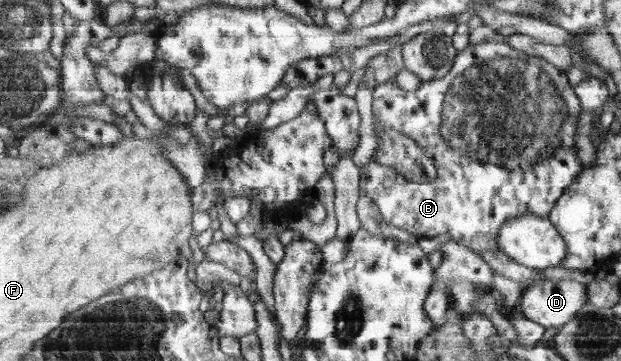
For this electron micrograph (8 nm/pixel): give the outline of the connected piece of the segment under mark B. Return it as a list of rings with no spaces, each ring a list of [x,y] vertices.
[[[482,42],[481,44],[476,44],[474,46],[469,45],[465,48],[465,50],[459,52],[457,58],[455,59],[455,66],[445,78],[437,79],[430,83],[422,83],[420,88],[418,88],[416,91],[406,91],[402,87],[399,87],[396,81],[389,81],[385,84],[382,84],[381,86],[372,89],[374,99],[373,115],[375,116],[376,121],[374,124],[375,128],[385,128],[385,133],[387,133],[387,129],[390,128],[391,130],[396,130],[397,132],[405,134],[411,139],[414,139],[418,144],[420,144],[420,146],[422,146],[422,150],[425,150],[428,158],[430,158],[434,162],[437,168],[437,178],[432,183],[416,183],[408,181],[406,178],[403,178],[404,176],[398,170],[394,170],[392,166],[384,166],[382,162],[378,162],[378,156],[375,153],[372,156],[372,162],[360,168],[361,192],[365,192],[365,194],[368,194],[373,200],[376,201],[376,203],[378,203],[378,207],[380,207],[380,213],[384,215],[384,219],[386,219],[386,221],[388,221],[390,225],[400,227],[418,236],[432,238],[433,236],[440,236],[440,234],[448,234],[450,238],[454,241],[464,246],[468,246],[470,249],[476,250],[476,252],[480,250],[498,251],[500,250],[500,242],[498,242],[498,236],[500,236],[500,229],[504,228],[504,223],[506,223],[506,221],[512,220],[512,218],[514,217],[522,217],[524,215],[548,217],[549,214],[552,212],[552,209],[555,208],[555,204],[559,202],[559,199],[561,197],[563,197],[563,192],[567,189],[568,186],[571,186],[575,182],[575,179],[578,178],[578,176],[580,176],[582,172],[584,172],[584,165],[582,164],[582,162],[580,162],[580,160],[578,160],[578,156],[576,156],[576,150],[574,147],[574,144],[576,144],[576,128],[574,127],[576,126],[576,122],[578,122],[578,116],[580,116],[580,113],[583,111],[583,108],[581,106],[582,102],[580,102],[579,96],[577,95],[577,89],[570,86],[570,82],[568,82],[568,76],[566,76],[566,73],[560,70],[560,68],[554,67],[546,59],[542,59],[533,55],[526,55],[523,51],[518,51],[516,48],[511,47],[508,43],[503,44],[500,42]]]

